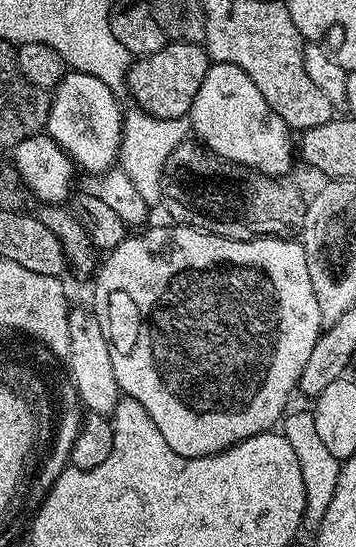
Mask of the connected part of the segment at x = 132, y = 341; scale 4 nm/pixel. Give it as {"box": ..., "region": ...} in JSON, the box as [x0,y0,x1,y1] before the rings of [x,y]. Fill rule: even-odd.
{"box":[94,226,324,459],"region":[[[169,226],[154,227],[139,235],[127,234],[126,240],[105,256],[106,264],[97,268],[98,284],[94,287],[94,295],[98,299],[106,299],[104,326],[112,353],[112,373],[116,373],[119,392],[140,401],[140,405],[148,409],[148,417],[156,421],[156,429],[160,429],[164,441],[168,441],[176,453],[191,459],[227,451],[248,437],[277,428],[291,406],[290,394],[298,391],[300,373],[304,373],[304,365],[308,357],[312,357],[312,348],[324,328],[316,293],[312,293],[312,277],[308,277],[308,261],[301,242],[290,237],[225,239],[206,231],[197,231],[194,227]]]}

